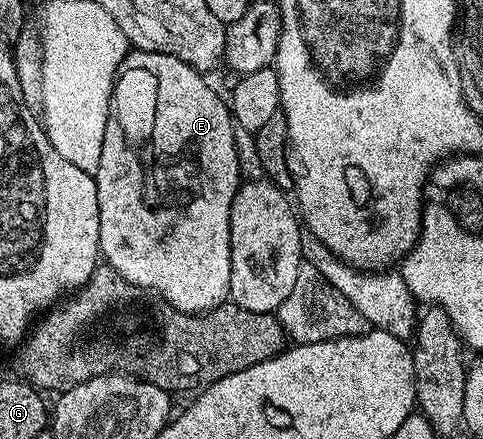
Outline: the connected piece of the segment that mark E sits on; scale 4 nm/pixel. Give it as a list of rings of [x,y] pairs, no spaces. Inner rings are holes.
[[[132,49],[123,59],[115,90],[111,94],[111,111],[105,124],[105,140],[101,144],[101,164],[97,164],[93,175],[97,184],[99,205],[99,248],[106,265],[113,267],[129,284],[139,286],[145,292],[158,296],[172,308],[183,314],[203,314],[214,306],[222,306],[231,293],[231,233],[229,216],[233,208],[235,193],[239,191],[241,177],[239,157],[235,143],[236,125],[231,117],[228,103],[219,99],[219,94],[206,82],[200,71],[194,70],[172,54],[158,54],[152,50]]]

